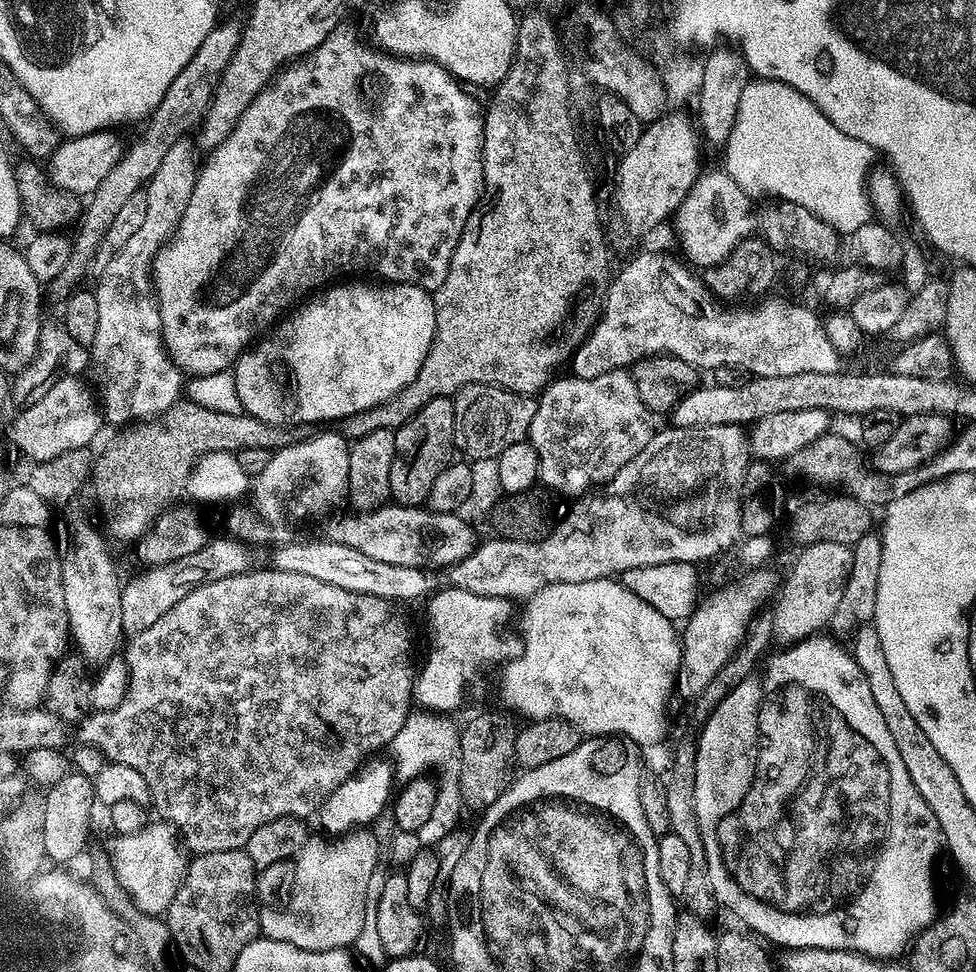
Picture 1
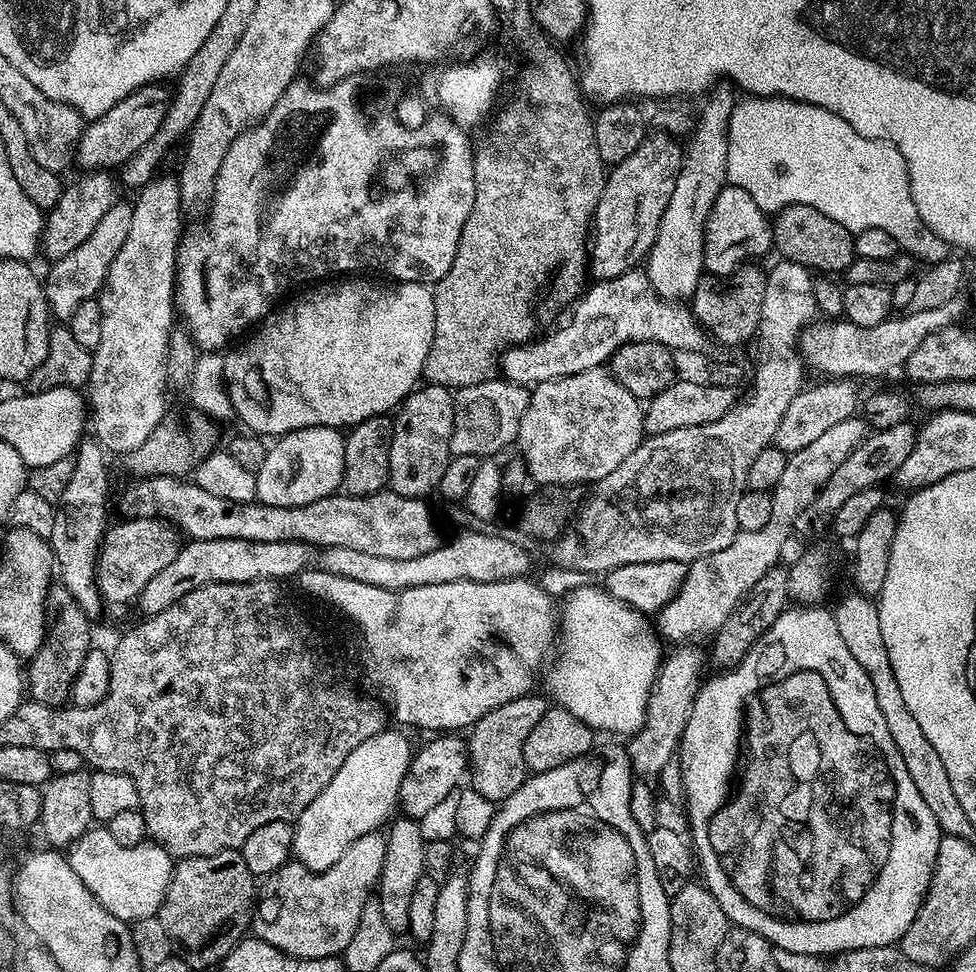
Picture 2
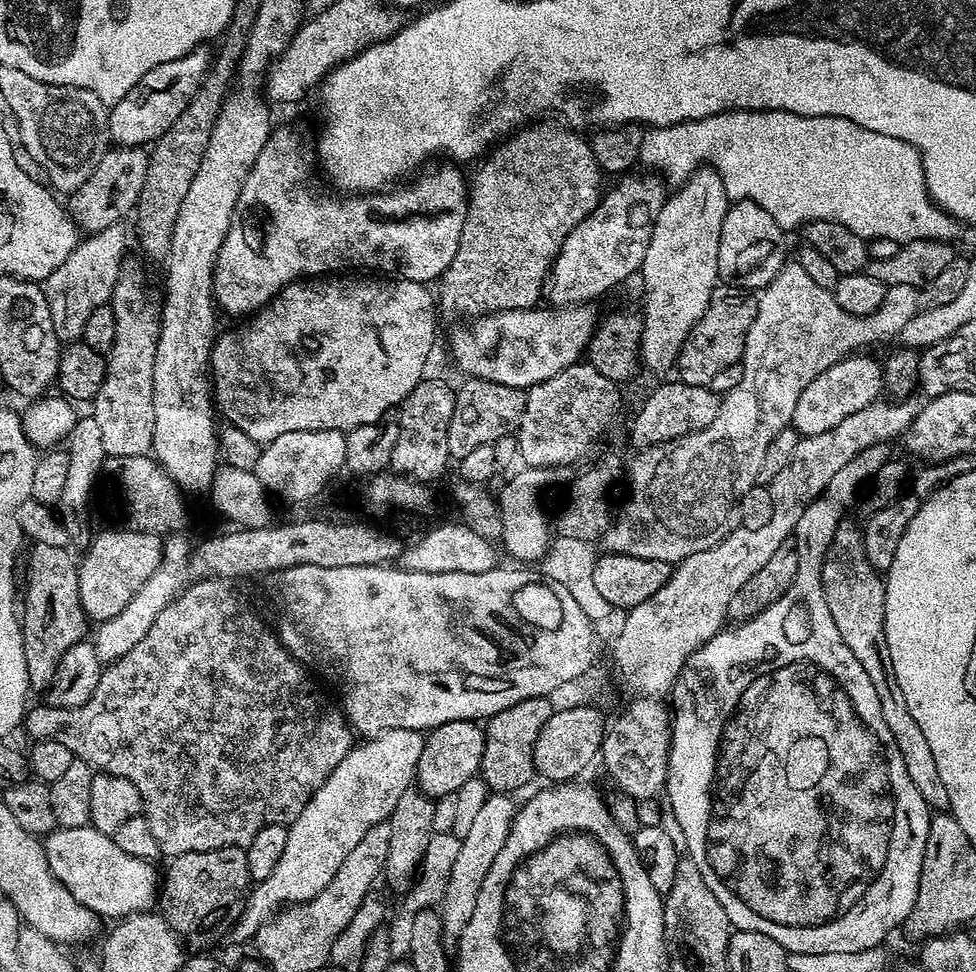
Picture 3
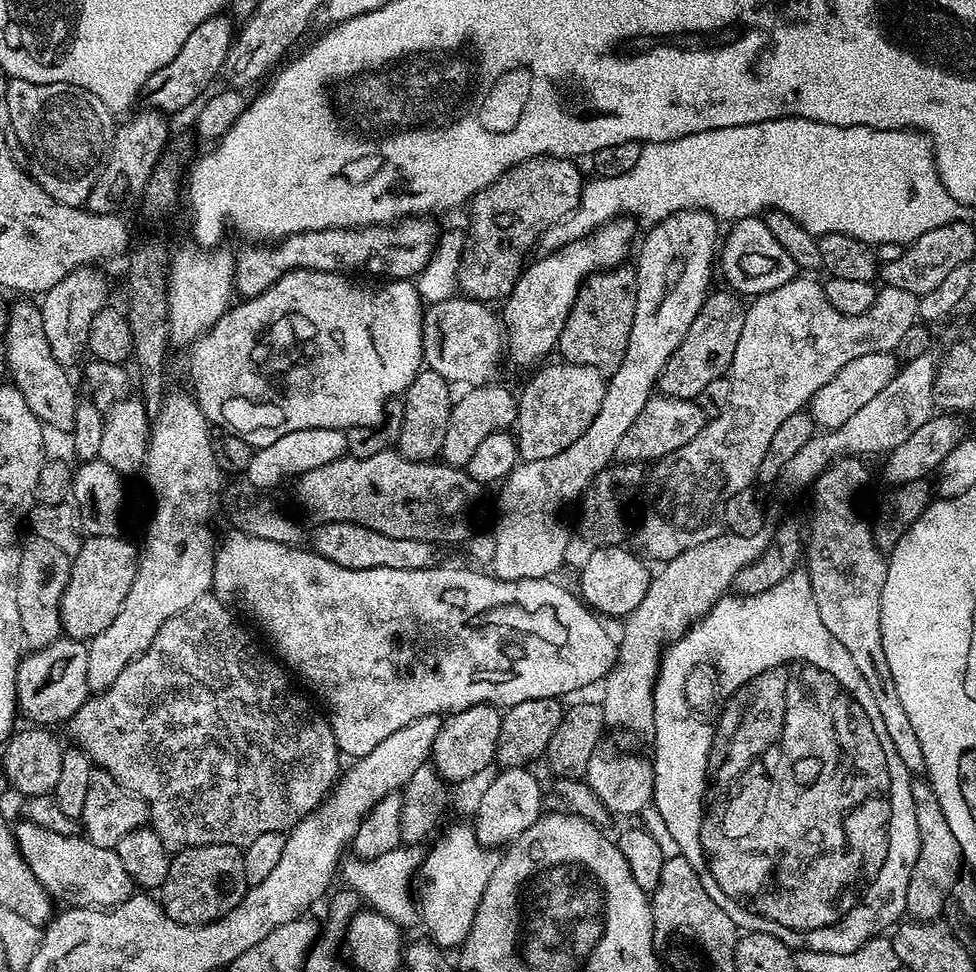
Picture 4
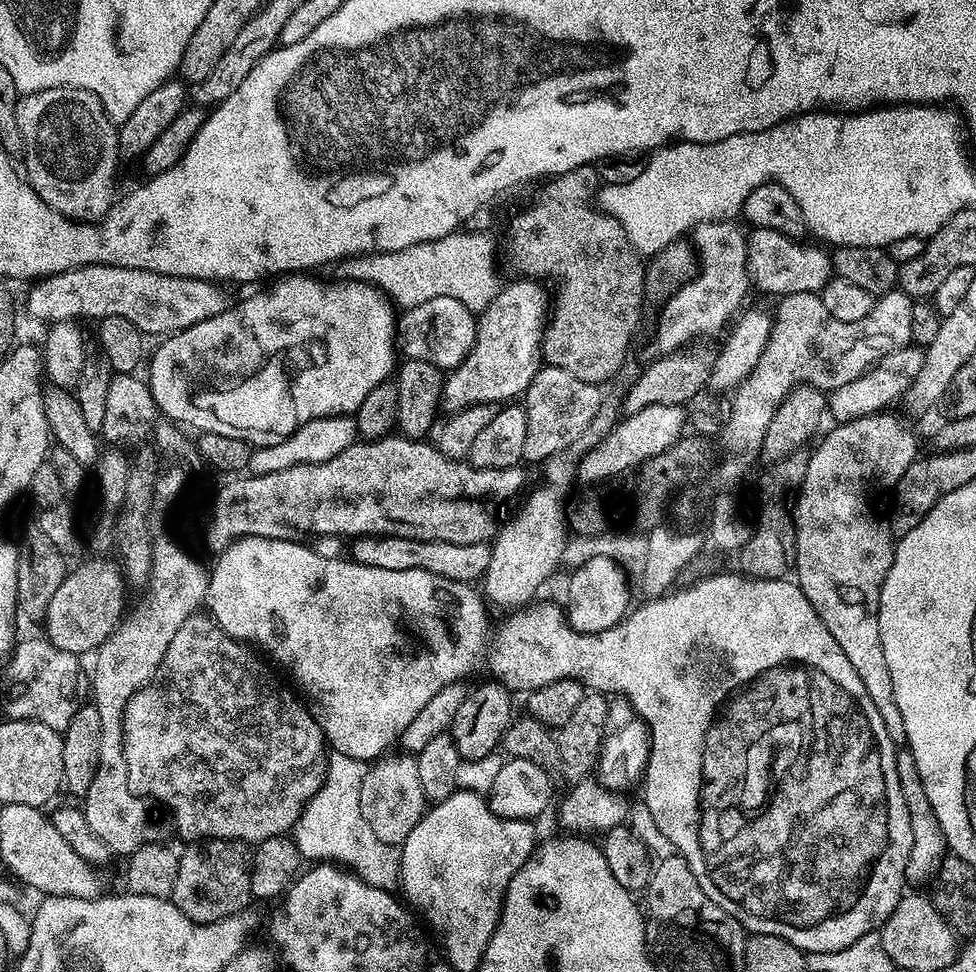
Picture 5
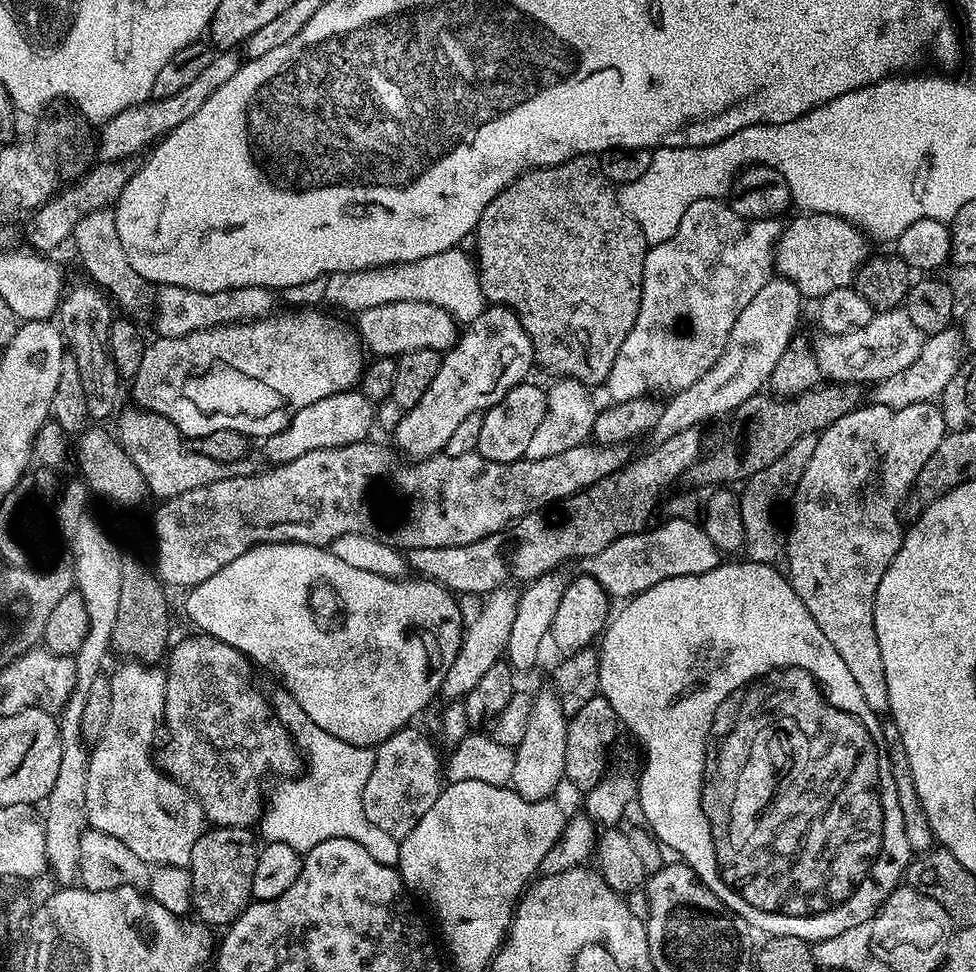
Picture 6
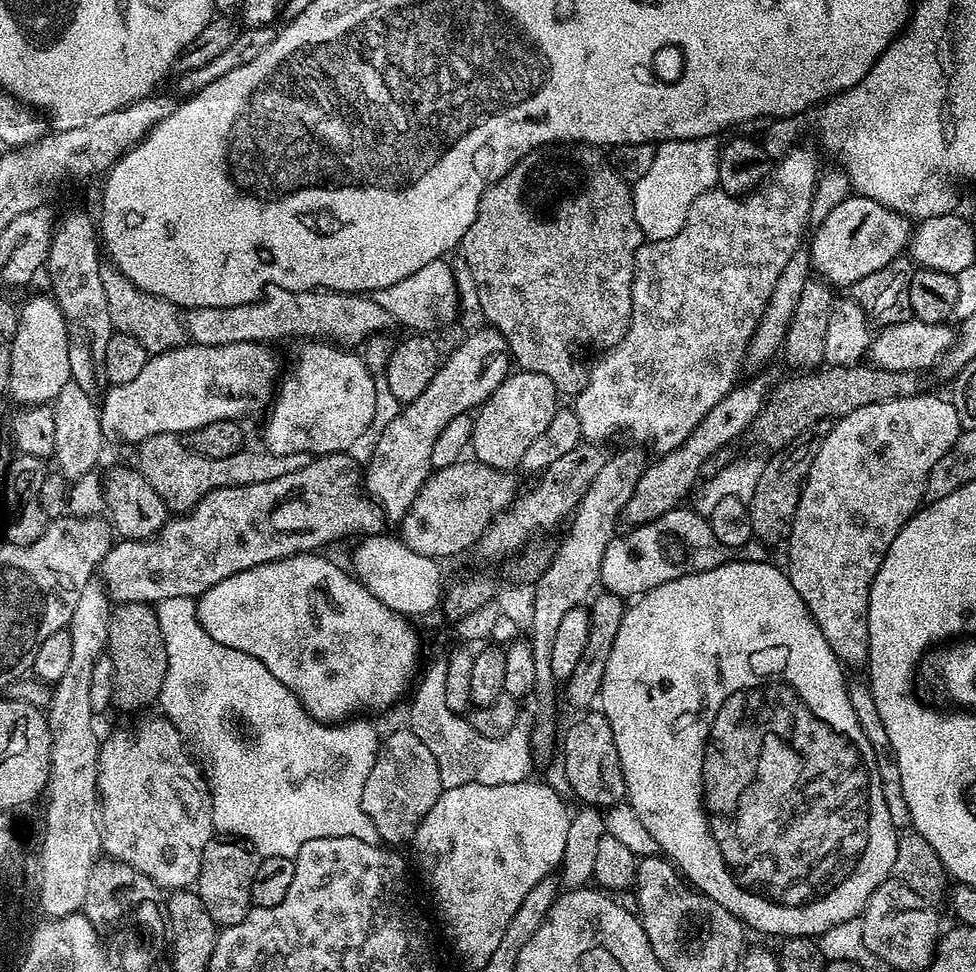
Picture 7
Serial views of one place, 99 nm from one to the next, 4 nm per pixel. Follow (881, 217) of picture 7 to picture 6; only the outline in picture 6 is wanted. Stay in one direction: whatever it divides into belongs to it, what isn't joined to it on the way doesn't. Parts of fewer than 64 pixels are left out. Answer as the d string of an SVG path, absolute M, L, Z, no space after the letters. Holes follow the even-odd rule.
M808 212L807 214L796 214L789 224L783 225L780 233L780 242L776 245L776 258L774 268L781 277L789 279L796 284L804 298L819 298L830 294L830 290L849 287L855 281L858 270L863 266L870 255L870 240L865 233L861 232L856 225L849 220L844 220L834 214L818 214Z

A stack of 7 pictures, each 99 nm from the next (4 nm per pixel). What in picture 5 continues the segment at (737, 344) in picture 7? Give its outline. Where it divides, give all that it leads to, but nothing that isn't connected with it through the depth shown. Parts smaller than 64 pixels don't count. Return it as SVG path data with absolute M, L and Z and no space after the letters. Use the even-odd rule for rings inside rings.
M702 220L691 229L690 243L694 249L695 263L698 267L694 275L685 279L677 287L681 288L665 302L664 309L661 310L660 317L656 320L656 348L657 353L660 354L687 349L688 343L698 339L699 336L712 336L720 331L723 333L729 321L741 311L740 303L743 302L744 295L750 292L748 237L745 229L740 229L732 220Z

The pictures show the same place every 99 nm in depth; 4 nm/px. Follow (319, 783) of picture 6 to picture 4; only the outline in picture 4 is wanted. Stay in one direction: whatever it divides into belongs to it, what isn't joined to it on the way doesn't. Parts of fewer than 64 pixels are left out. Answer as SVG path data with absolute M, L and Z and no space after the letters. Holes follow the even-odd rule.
M399 846L392 852L387 852L376 857L375 860L366 860L363 858L352 858L348 865L345 863L342 868L342 874L348 878L347 887L357 891L362 900L366 902L369 909L382 913L386 918L401 926L407 926L421 919L420 910L417 901L414 899L414 884L412 888L412 872L419 869L422 863L421 853L419 851L409 850L407 847Z

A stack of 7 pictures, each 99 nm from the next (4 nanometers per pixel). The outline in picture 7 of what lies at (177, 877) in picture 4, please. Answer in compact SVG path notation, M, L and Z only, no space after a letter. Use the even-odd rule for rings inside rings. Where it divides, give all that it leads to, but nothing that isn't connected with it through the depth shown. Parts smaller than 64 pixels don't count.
M213 838L202 854L202 866L194 885L194 891L200 896L202 905L210 918L221 929L234 926L246 918L252 908L250 886L254 874L258 874L261 855L251 844L239 838Z

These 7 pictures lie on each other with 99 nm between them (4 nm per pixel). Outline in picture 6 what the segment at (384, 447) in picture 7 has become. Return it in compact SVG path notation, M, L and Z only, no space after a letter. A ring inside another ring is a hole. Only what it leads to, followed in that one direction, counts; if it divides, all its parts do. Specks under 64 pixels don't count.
M501 304L485 307L484 312L480 313L478 318L466 324L463 331L459 333L456 343L443 353L438 366L438 374L434 374L434 382L430 382L430 386L426 386L426 394L422 394L422 398L418 398L415 406L407 409L401 415L404 417L397 422L396 429L392 432L393 438L396 439L395 451L403 454L412 462L425 460L427 456L441 455L446 442L450 442L454 429L464 419L470 418L472 412L483 414L502 401L512 387L529 379L528 371L531 368L534 368L532 343L526 330L520 324L520 319L515 316L511 308L504 308Z

